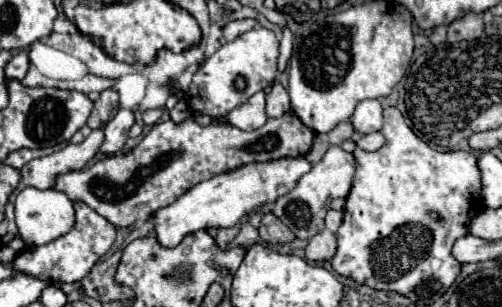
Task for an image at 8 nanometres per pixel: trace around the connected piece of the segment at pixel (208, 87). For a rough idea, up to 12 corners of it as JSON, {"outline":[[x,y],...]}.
{"outline":[[253,28],[193,74],[195,112],[223,116],[277,76],[279,40]]}

